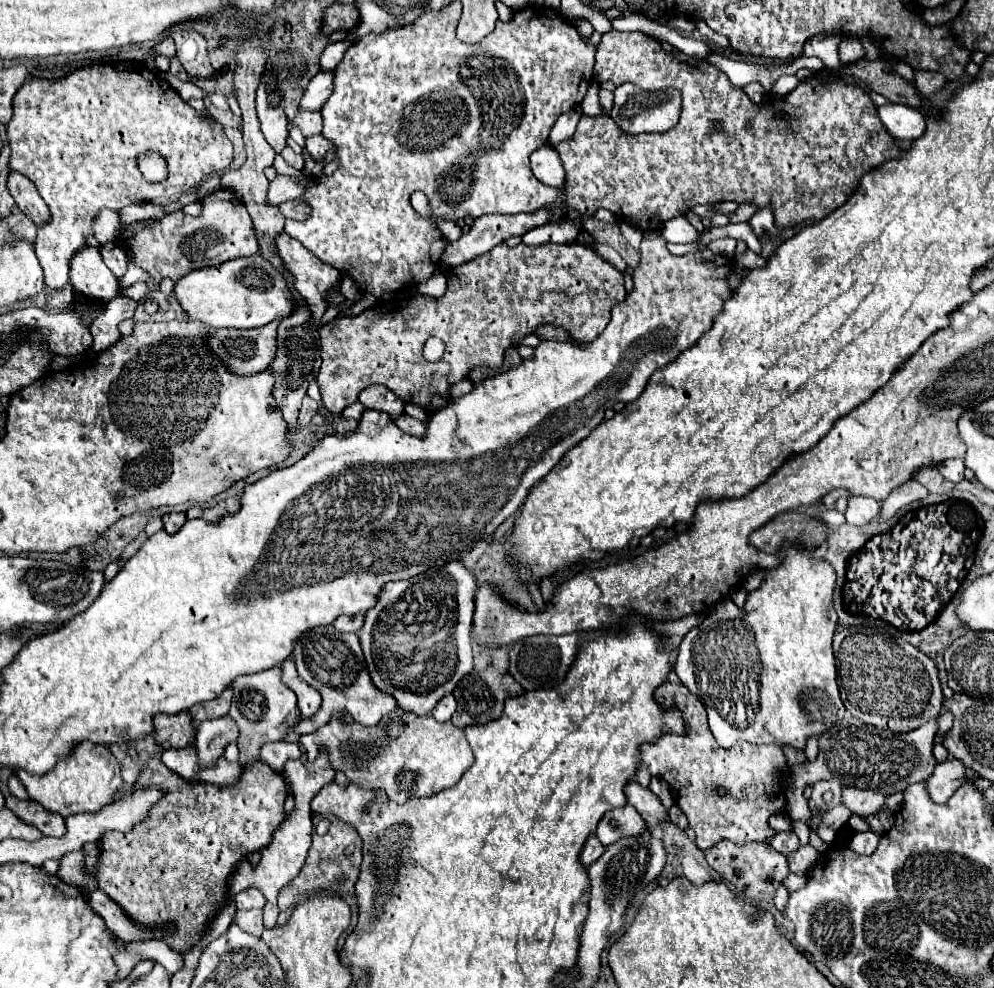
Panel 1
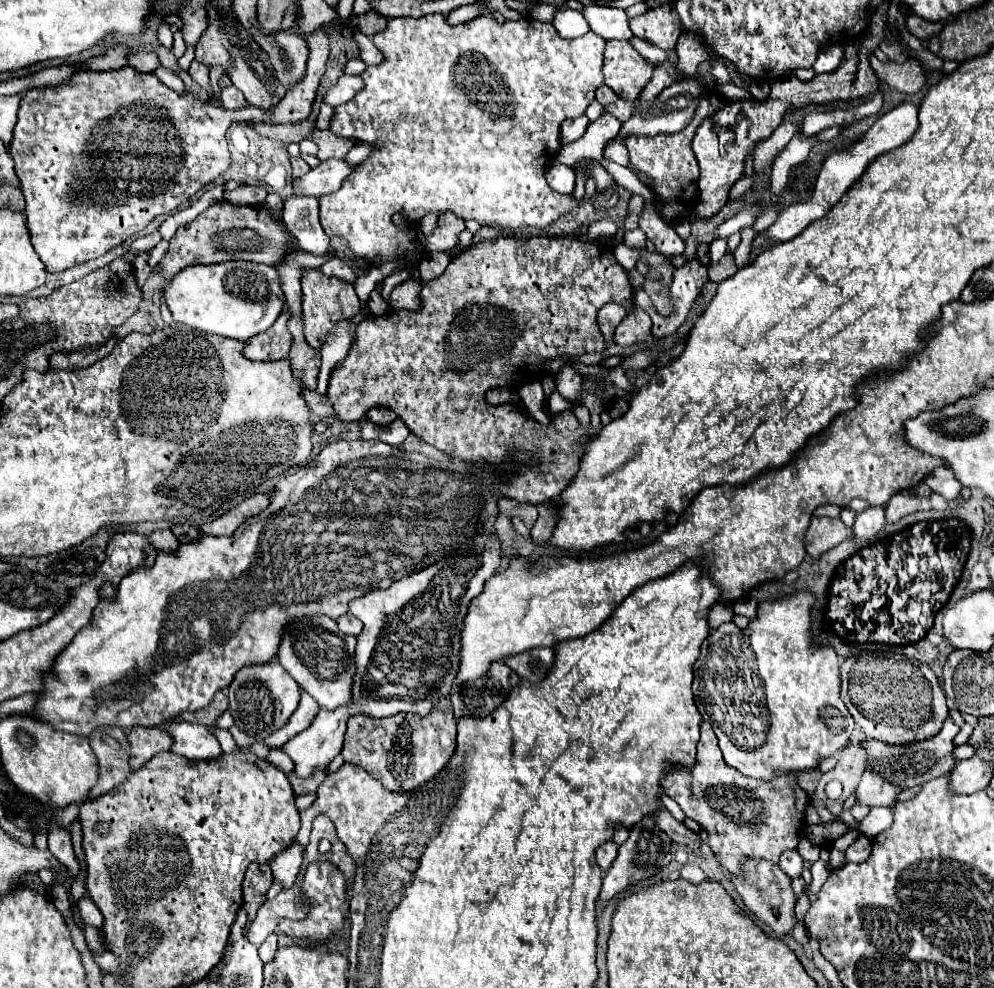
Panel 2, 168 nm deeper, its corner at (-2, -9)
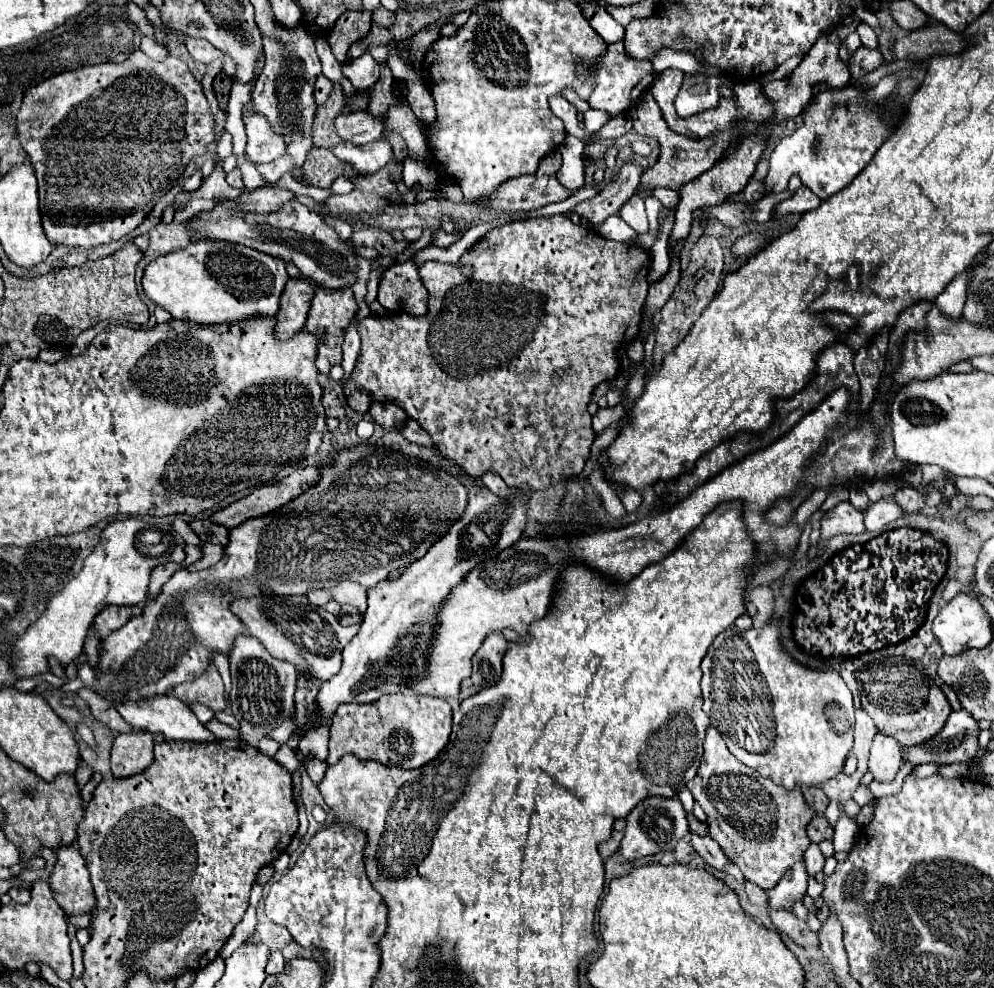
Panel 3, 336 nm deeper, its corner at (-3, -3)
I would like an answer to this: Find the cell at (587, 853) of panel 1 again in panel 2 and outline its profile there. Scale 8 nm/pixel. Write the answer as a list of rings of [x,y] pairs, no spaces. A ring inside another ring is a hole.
[[[605,841],[603,845],[597,847],[595,851],[595,859],[597,859],[597,865],[603,869],[603,873],[611,867],[611,863],[615,861],[617,857],[617,845],[613,841]]]

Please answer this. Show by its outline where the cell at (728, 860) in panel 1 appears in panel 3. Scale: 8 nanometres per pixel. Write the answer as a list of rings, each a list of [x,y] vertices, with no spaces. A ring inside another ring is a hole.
[[[770,911],[770,917],[772,917],[772,923],[776,925],[776,929],[786,933],[792,941],[796,941],[796,945],[820,949],[818,935],[812,933],[810,927],[804,921],[800,921],[794,913],[788,913],[788,911]]]

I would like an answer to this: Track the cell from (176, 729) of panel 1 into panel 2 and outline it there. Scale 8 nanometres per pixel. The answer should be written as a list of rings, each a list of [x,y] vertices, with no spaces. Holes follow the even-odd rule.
[[[135,727],[133,731],[129,731],[129,741],[131,741],[133,769],[139,769],[157,753],[171,749],[171,743],[173,743],[171,733],[167,733],[161,727]]]

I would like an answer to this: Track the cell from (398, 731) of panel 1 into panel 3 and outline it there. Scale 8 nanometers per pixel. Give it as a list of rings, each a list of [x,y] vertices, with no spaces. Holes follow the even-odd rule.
[[[416,693],[384,695],[372,703],[344,703],[336,709],[330,727],[328,765],[334,765],[342,755],[352,753],[360,759],[382,761],[384,765],[400,765],[402,769],[418,769],[432,761],[448,743],[452,725],[452,707],[446,699],[426,697]]]

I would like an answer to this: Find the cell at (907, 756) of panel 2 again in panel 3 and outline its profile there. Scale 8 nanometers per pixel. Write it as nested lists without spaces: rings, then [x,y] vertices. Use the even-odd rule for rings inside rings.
[[[964,709],[952,711],[944,729],[928,743],[904,749],[904,757],[910,765],[936,763],[968,763],[978,753],[978,721]]]

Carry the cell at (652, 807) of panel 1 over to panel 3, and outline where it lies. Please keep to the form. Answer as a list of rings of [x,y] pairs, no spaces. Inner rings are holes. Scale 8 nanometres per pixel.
[[[692,835],[692,847],[698,851],[698,855],[714,869],[718,871],[724,871],[726,863],[728,863],[728,857],[724,857],[724,851],[720,849],[720,845],[710,837],[700,837],[700,835]]]

